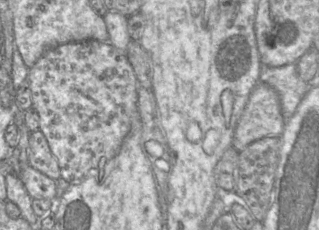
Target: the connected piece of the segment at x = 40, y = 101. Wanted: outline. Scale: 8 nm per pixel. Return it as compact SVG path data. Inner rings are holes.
M86 40L68 42L48 49L42 57L28 70L28 80L31 89L32 107L39 115L39 131L41 131L49 145L49 148L58 162L60 179L58 182L59 195L68 185L82 181L89 176L98 176L104 164L113 158L119 151L124 139L131 130L133 119L138 117L138 80L133 68L126 56L126 52L117 49L109 41Z

